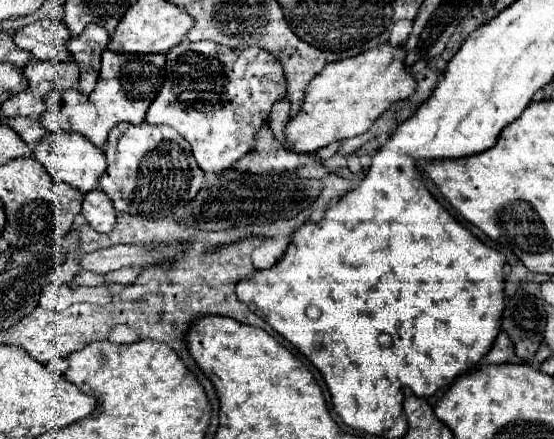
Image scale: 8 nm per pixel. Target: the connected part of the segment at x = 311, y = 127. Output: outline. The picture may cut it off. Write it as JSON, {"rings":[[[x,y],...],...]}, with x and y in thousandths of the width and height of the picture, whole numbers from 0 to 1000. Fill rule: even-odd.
{"rings":[[[646,125],[592,144],[578,171],[556,189],[542,257],[520,271],[513,289],[516,339],[531,349],[570,349],[603,321],[661,303],[693,253],[700,253],[711,235],[736,226],[751,203],[751,185],[729,157],[726,134],[729,130],[718,130],[693,148],[671,134],[661,139]]]}

